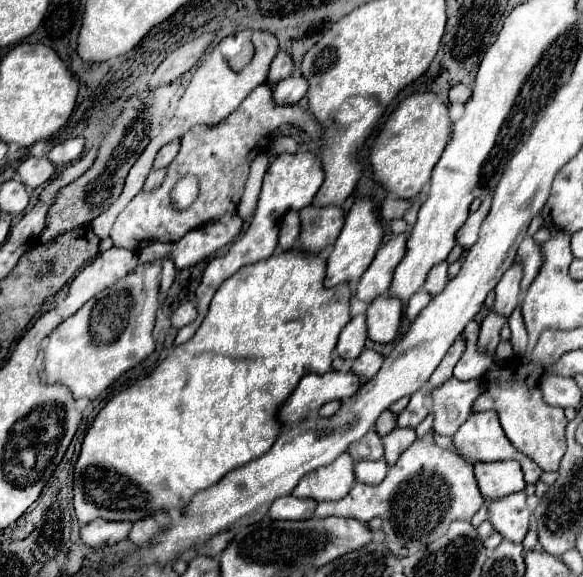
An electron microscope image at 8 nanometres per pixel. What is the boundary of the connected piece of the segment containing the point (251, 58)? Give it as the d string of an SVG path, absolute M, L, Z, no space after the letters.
M239 31L235 35L229 35L225 39L221 39L215 47L205 51L205 59L201 61L201 65L193 71L191 81L183 93L183 97L177 103L177 109L173 113L173 117L163 125L161 133L145 147L145 151L141 153L141 157L135 161L135 165L131 167L123 193L119 195L119 199L98 217L91 221L91 229L99 239L109 237L109 231L117 219L117 215L127 207L127 203L141 191L143 181L147 179L153 159L157 155L157 151L167 145L169 141L181 139L191 127L195 125L213 125L223 121L229 113L233 113L237 109L237 105L261 83L265 83L267 79L267 71L269 71L269 63L273 61L273 57L279 51L279 43L275 39L273 33L269 31Z

